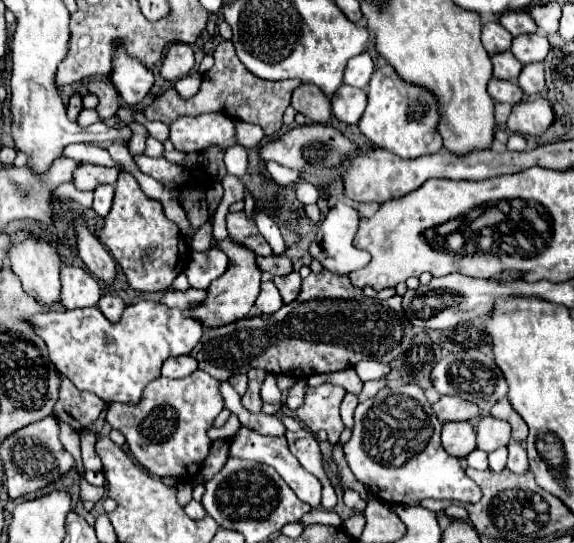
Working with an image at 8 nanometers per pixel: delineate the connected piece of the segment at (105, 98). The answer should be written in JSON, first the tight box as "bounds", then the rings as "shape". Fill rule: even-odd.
{"bounds":[95,84,119,120],"shape":[[[95,84],[99,86],[99,106],[97,106],[97,112],[99,116],[105,120],[105,118],[111,118],[115,114],[115,110],[119,108],[119,100],[117,100],[117,92],[113,86],[107,86],[107,84]]]}

